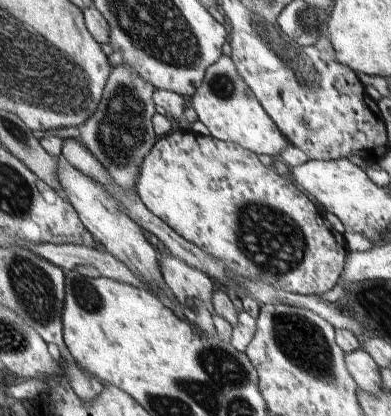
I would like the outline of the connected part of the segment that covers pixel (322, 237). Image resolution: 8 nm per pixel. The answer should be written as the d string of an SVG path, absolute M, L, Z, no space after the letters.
M174 128L173 131L166 134L166 136L154 144L154 150L150 151L150 154L144 159L140 167L140 172L138 172L138 178L136 179L136 193L144 203L144 206L154 216L158 216L160 220L163 220L170 226L176 234L180 234L188 242L196 244L198 248L202 248L206 254L222 260L226 268L230 268L236 274L246 276L250 280L263 280L266 284L274 288L294 294L310 296L324 294L324 292L328 292L328 290L334 288L340 279L342 270L344 270L345 259L347 258L347 246L344 236L333 230L331 224L326 220L325 215L318 211L318 208L316 208L312 200L304 192L300 192L294 181L290 182L290 180L286 180L273 167L266 167L258 159L255 152L245 149L242 145L222 141L210 135L199 135L192 130Z

